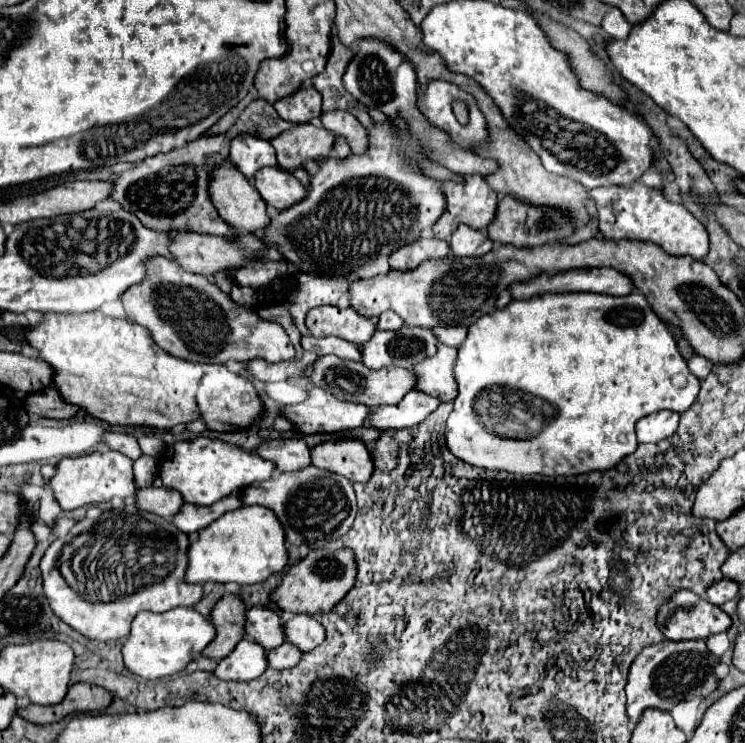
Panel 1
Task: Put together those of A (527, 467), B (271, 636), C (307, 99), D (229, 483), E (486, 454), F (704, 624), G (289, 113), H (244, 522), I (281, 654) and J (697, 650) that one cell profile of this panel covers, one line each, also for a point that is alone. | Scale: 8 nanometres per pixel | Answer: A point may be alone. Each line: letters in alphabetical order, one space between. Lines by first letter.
A E
B
C G
D
F
H
I
J

